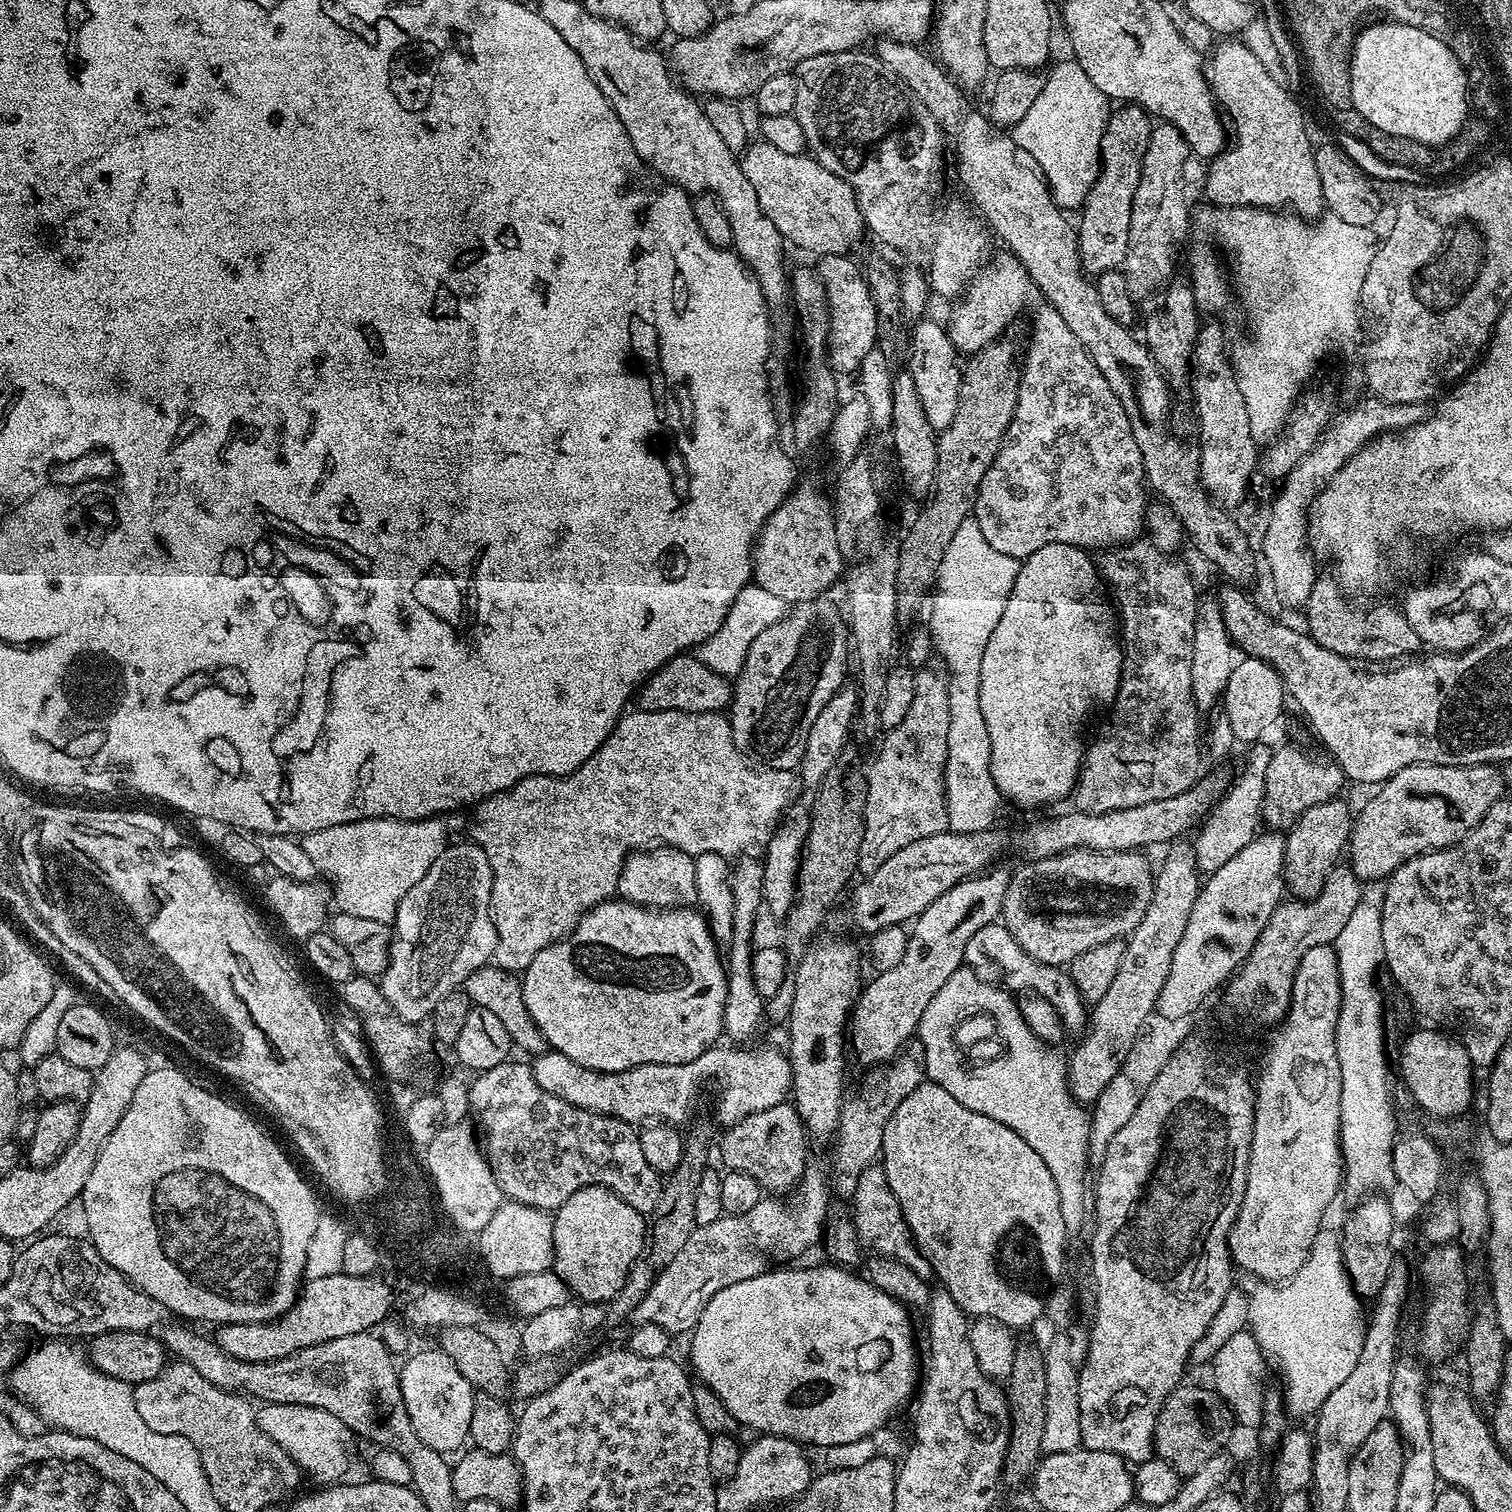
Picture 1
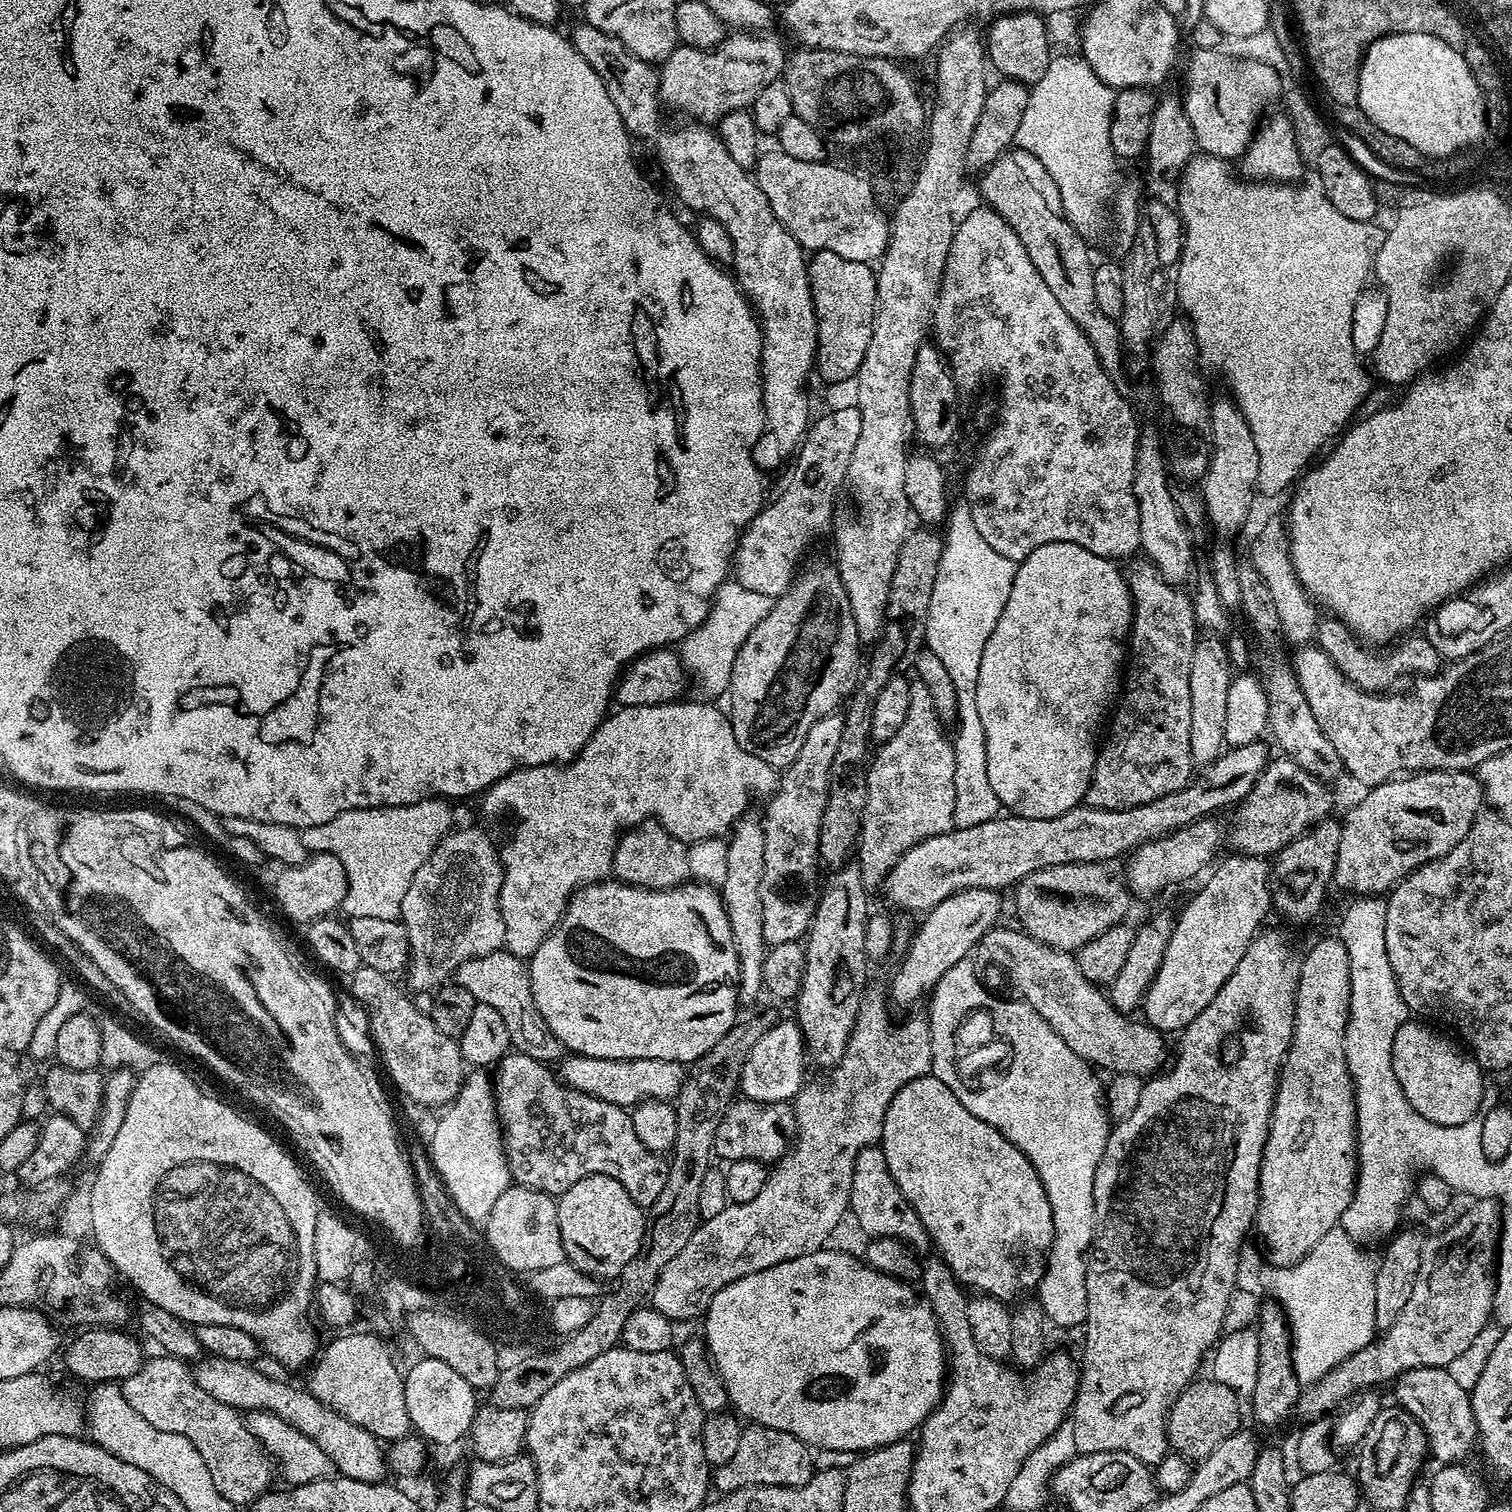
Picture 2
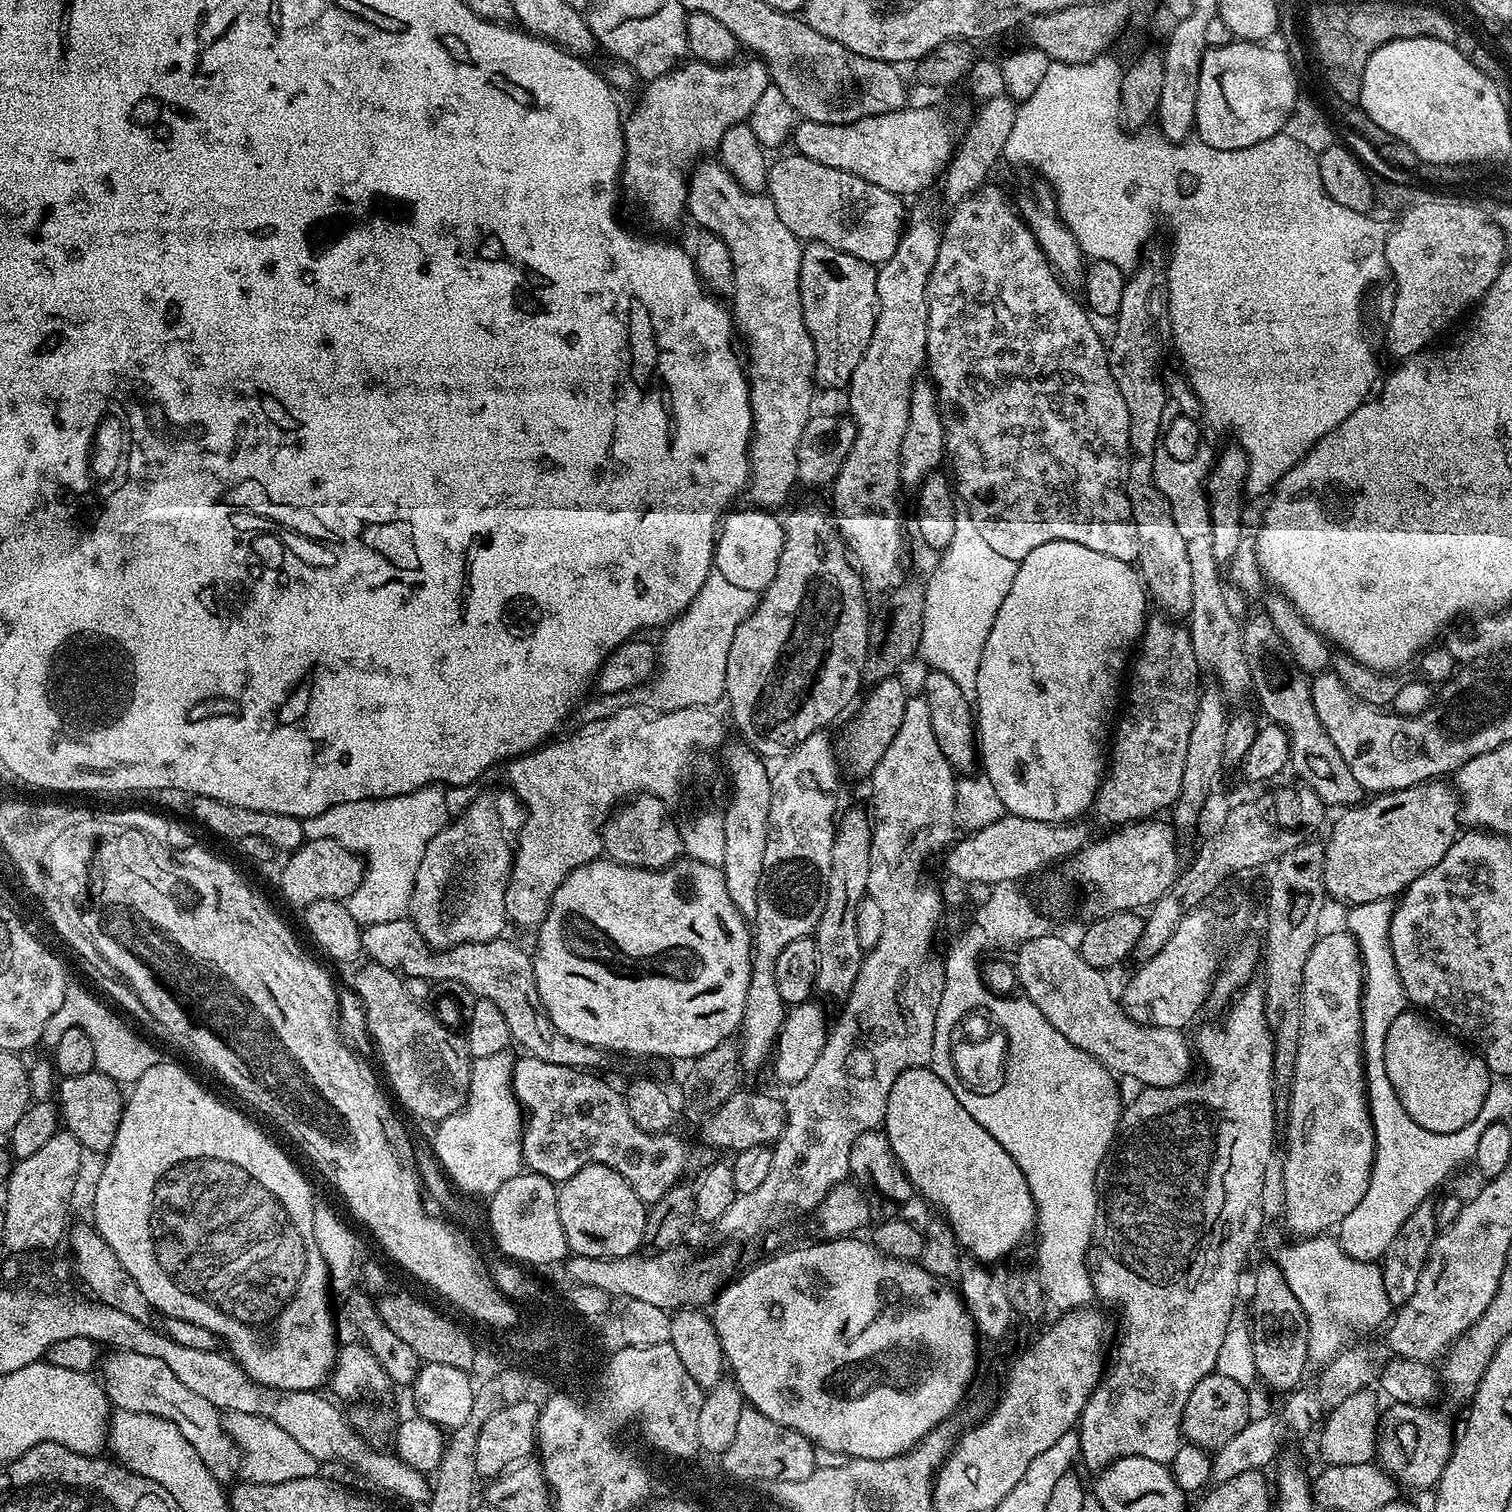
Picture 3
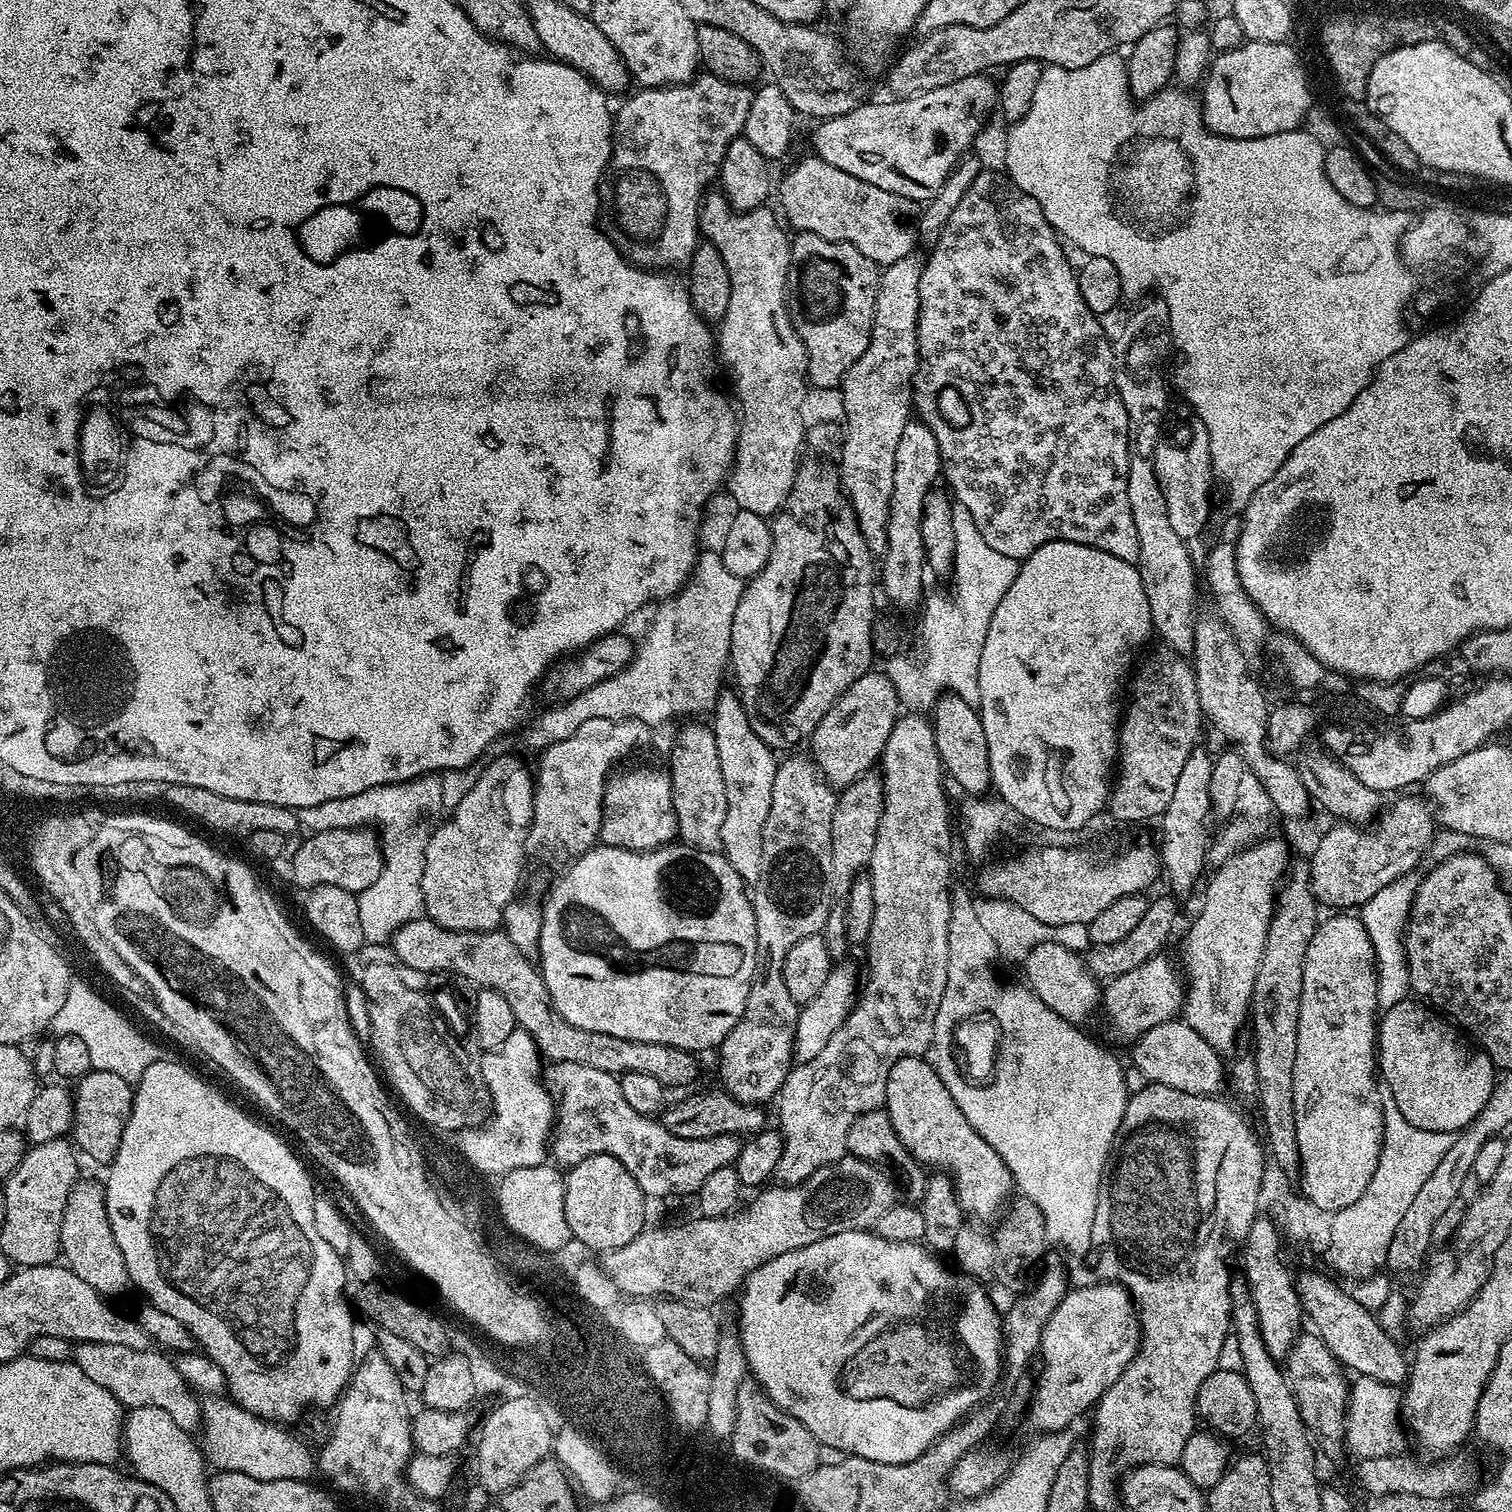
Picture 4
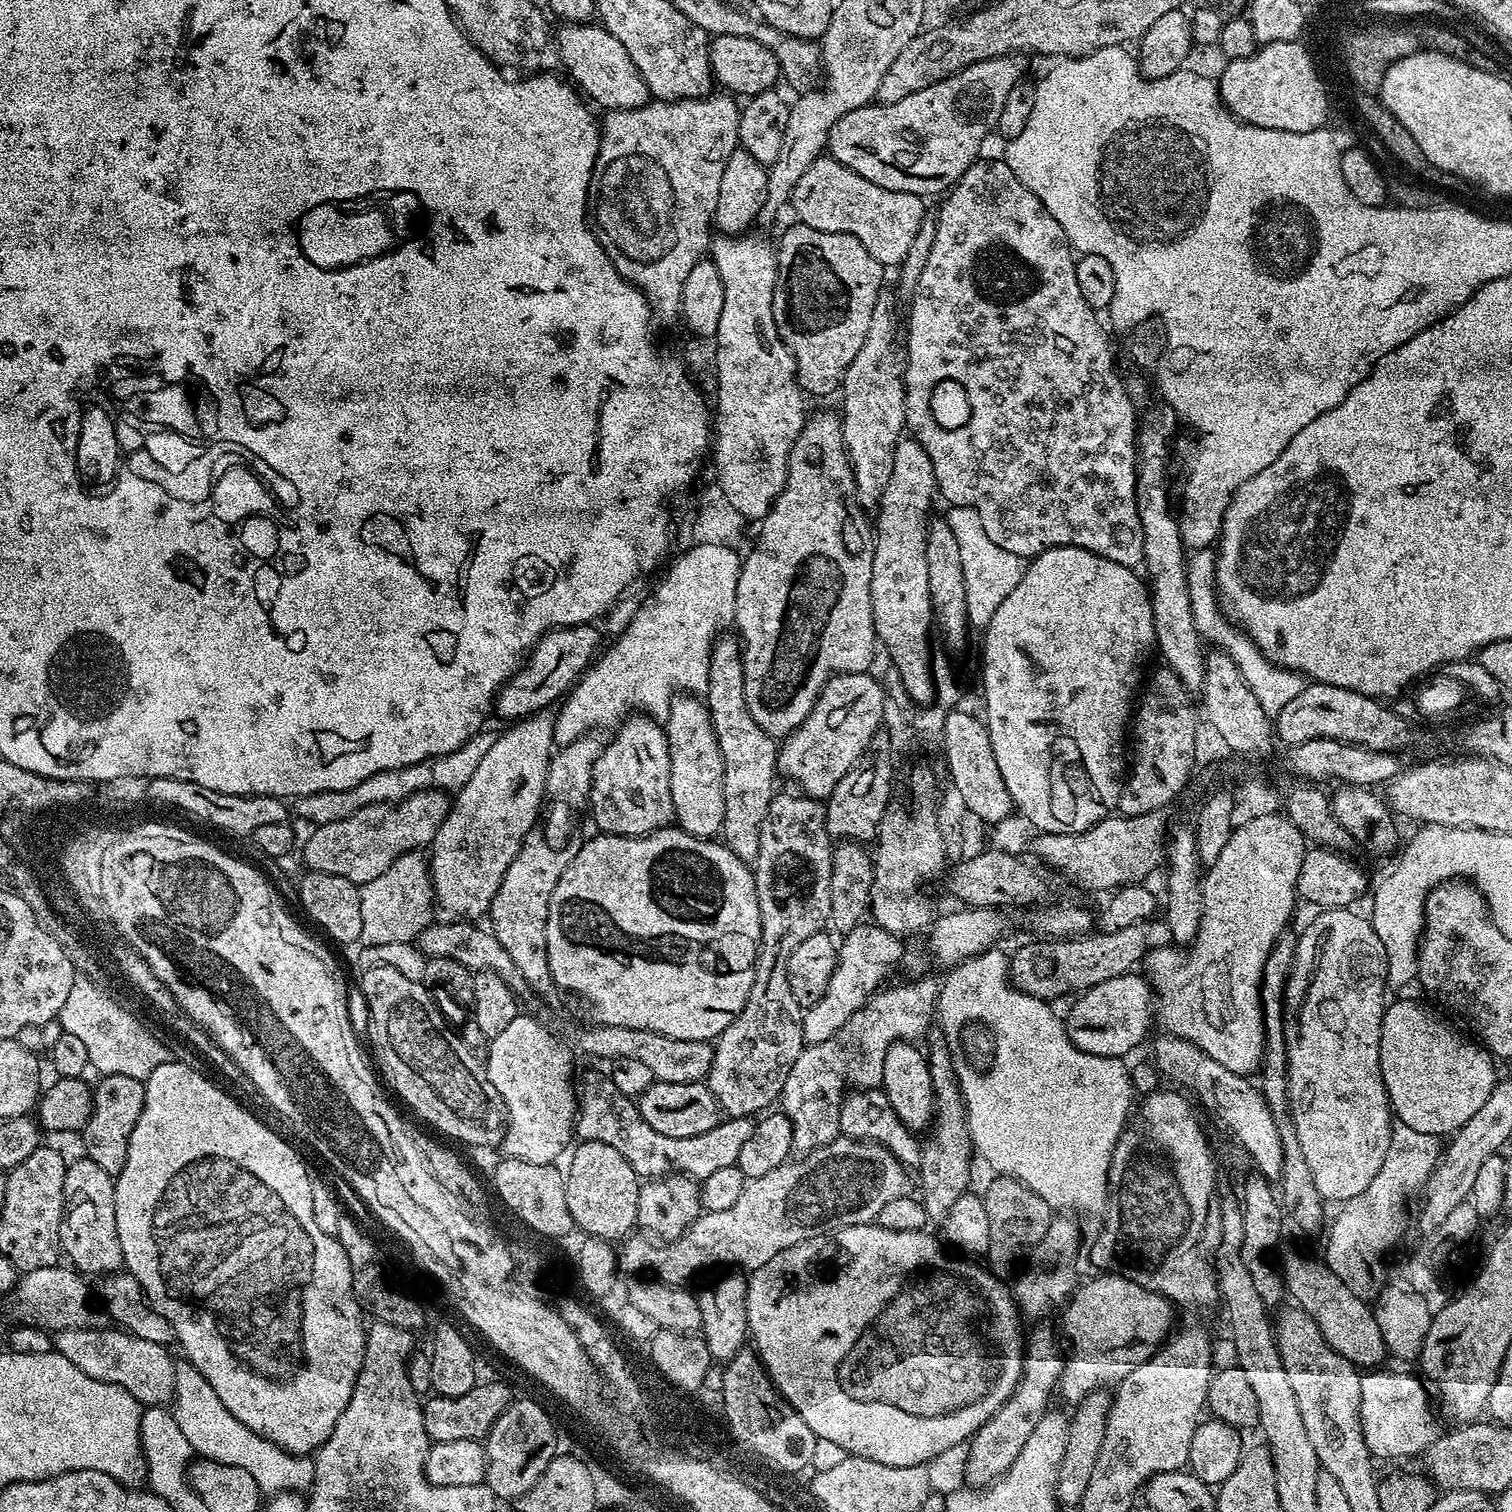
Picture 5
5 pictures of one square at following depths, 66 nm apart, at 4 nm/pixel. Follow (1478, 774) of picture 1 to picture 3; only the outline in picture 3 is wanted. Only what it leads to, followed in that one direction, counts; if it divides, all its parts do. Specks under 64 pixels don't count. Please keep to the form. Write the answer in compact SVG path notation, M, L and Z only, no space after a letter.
M1444 782L1415 784L1402 790L1381 792L1375 797L1376 812L1365 806L1348 806L1332 824L1332 833L1324 844L1324 890L1344 906L1396 898L1426 870L1438 866L1456 841L1462 828L1462 809L1457 793Z

